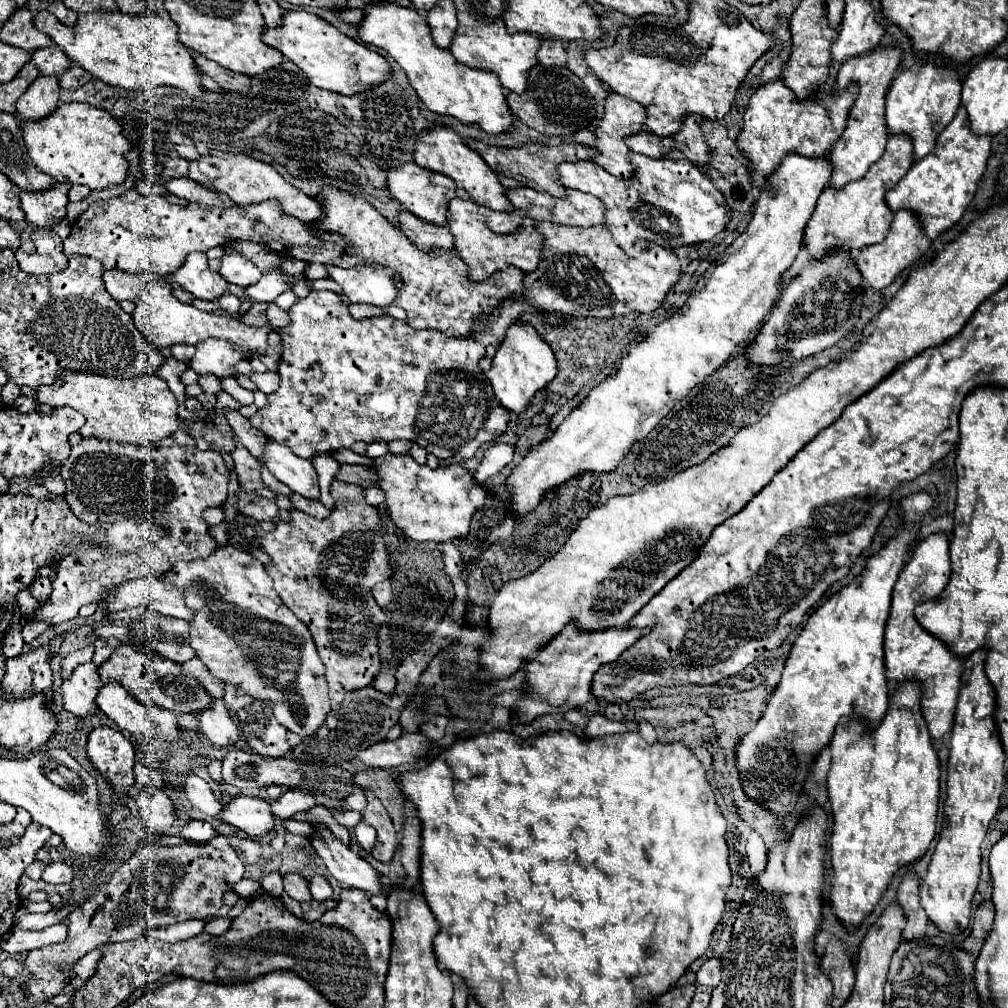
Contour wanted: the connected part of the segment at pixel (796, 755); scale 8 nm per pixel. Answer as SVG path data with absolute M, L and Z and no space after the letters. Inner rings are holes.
M925 492L911 494L901 502L901 512L905 516L903 530L899 530L895 540L891 540L885 548L881 548L875 556L867 560L865 570L849 586L841 588L841 592L831 596L827 604L823 604L809 616L805 628L791 646L789 658L785 660L781 672L781 680L767 700L761 722L755 724L755 728L749 730L745 736L741 736L737 744L735 766L739 770L741 790L747 794L749 800L757 802L763 808L769 808L769 812L777 818L785 818L795 810L797 798L803 792L807 770L813 766L819 752L829 744L833 730L841 718L859 718L867 722L869 730L873 730L887 712L889 690L883 662L883 630L891 610L891 592L903 568L909 544L919 530L919 520L931 508L931 504L933 500Z

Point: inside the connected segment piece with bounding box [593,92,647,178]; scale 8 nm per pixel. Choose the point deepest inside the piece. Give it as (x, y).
(623, 116)

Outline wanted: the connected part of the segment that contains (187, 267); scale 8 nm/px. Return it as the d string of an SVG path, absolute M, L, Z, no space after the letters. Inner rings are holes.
M193 252L187 258L187 264L183 264L167 278L181 284L199 300L219 300L227 290L227 282L217 272L209 270L207 256L203 252Z

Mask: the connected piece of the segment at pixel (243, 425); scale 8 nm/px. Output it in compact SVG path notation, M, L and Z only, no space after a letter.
M229 410L227 412L227 422L233 428L235 436L239 438L239 442L261 462L261 444L265 444L265 436L261 432L257 432L257 428L253 428L249 424L249 420L245 416L241 416L237 410Z

